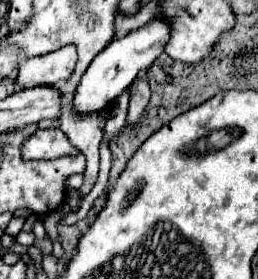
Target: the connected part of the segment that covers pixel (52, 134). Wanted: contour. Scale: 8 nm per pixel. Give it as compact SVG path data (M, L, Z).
M38 129L22 147L24 159L60 159L68 155L78 155L80 151L66 139L60 129Z

